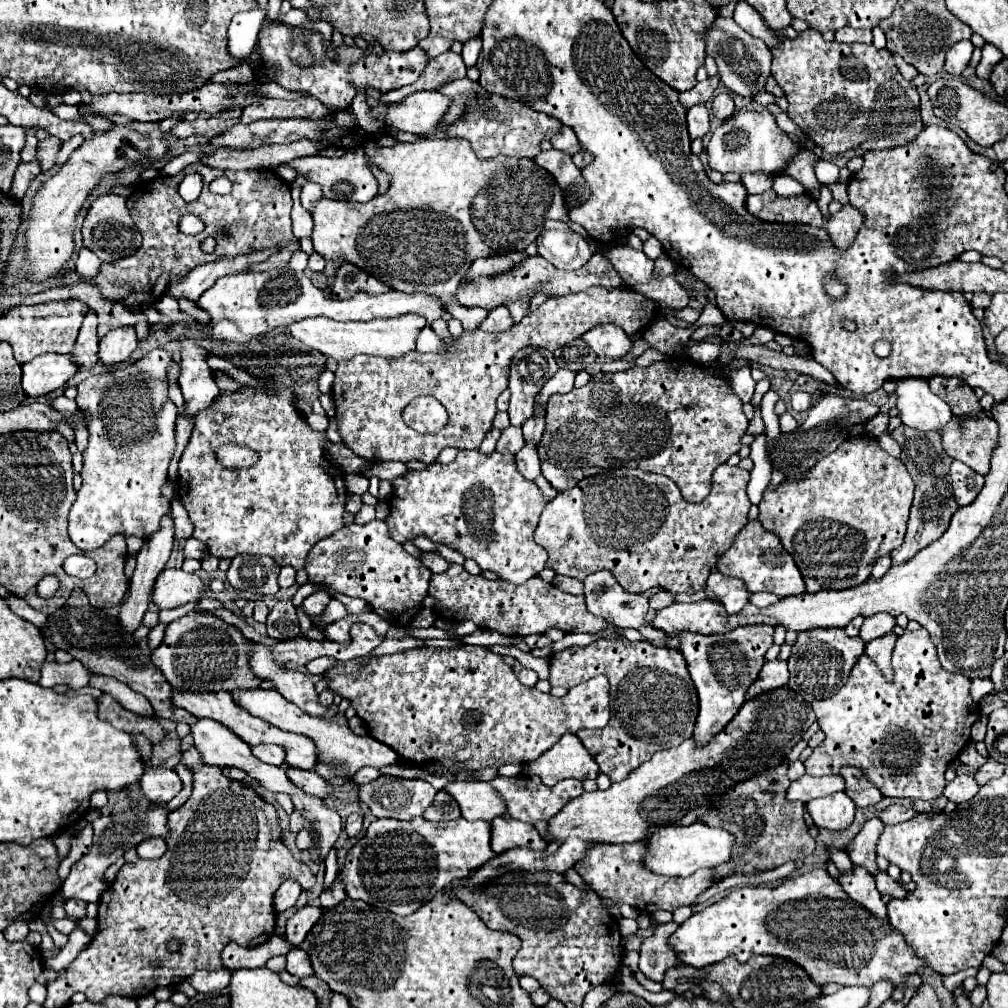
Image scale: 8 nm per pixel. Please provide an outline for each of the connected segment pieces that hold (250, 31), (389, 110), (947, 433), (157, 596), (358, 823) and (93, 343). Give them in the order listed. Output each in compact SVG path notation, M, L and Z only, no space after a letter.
M254 7L252 11L238 13L228 29L228 51L232 57L248 57L258 43L258 31L264 21L264 11Z
M420 91L404 97L400 103L372 107L370 117L384 121L386 127L394 127L398 131L426 135L436 129L448 107L450 97L438 91Z
M980 413L980 417L954 417L942 431L942 447L952 457L986 475L990 455L998 443L998 423Z
M164 569L152 589L152 601L158 609L174 609L190 601L202 599L206 591L202 579L196 573L182 569Z
M350 815L348 819L346 819L346 833L350 835L350 837L356 837L358 833L360 833L360 829L362 829L362 817L360 815Z
M88 313L84 319L84 325L80 329L80 335L76 339L76 345L70 353L72 361L80 365L80 369L92 369L98 363L98 337L96 337L96 313Z

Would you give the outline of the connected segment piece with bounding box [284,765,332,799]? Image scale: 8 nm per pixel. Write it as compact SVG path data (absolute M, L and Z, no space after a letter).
M284 765L286 773L288 773L288 779L304 789L306 793L310 795L316 795L316 797L322 797L322 799L328 799L332 797L332 785L328 785L320 775L316 775L314 771L304 771L304 769L292 769L288 765Z

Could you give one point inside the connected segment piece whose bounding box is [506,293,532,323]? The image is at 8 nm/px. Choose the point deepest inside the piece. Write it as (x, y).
(517, 310)

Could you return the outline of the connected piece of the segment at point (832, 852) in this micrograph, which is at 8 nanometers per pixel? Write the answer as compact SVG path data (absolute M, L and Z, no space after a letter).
M826 849L828 851L828 855L830 855L830 859L836 863L836 867L840 869L840 871L850 871L854 865L852 865L852 861L848 859L848 855L844 853L844 851L840 851L840 849Z

